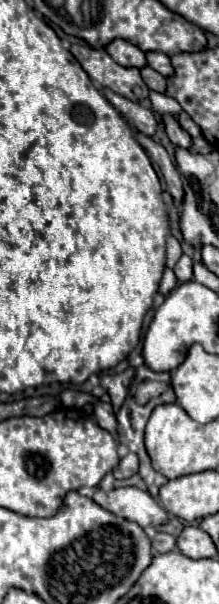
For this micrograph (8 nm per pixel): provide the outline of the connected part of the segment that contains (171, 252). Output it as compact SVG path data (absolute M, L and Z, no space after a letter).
M170 236L170 238L168 238L168 242L166 242L166 266L168 266L168 268L174 268L180 256L182 256L180 244L178 244L178 240L176 240L176 238L172 238L172 236Z

